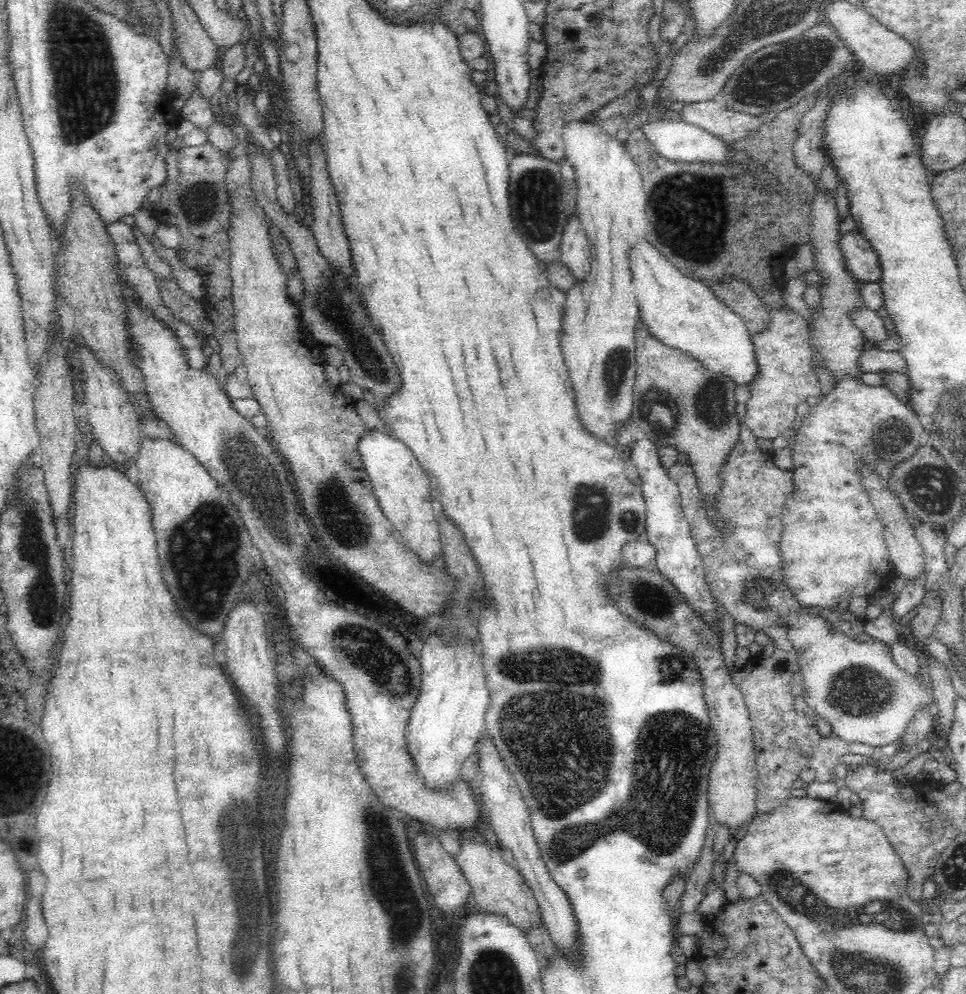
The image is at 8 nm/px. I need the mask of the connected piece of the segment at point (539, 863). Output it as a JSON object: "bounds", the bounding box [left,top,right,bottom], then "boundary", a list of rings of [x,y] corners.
{"bounds":[476,737,580,956],"boundary":[[[490,737],[479,742],[476,749],[479,760],[479,774],[477,778],[477,795],[481,802],[481,810],[484,810],[490,818],[492,830],[494,830],[500,846],[508,849],[516,859],[520,874],[525,879],[528,887],[533,890],[541,910],[541,918],[546,925],[551,940],[555,943],[558,954],[561,956],[580,956],[580,934],[576,917],[573,915],[572,905],[567,894],[552,880],[545,862],[542,860],[536,837],[534,836],[528,805],[518,792],[518,786],[514,784],[508,767],[504,764],[496,745]]]}

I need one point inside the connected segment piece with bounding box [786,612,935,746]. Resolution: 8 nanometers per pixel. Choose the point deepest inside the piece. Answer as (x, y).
(856, 686)

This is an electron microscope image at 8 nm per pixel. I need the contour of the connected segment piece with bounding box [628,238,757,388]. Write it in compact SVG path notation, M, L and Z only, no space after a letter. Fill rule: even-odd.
M648 239L637 243L632 244L628 255L639 303L639 320L647 326L649 334L662 344L698 359L708 369L730 377L736 386L747 384L751 388L757 377L757 362L744 321L722 303L707 284L680 272Z

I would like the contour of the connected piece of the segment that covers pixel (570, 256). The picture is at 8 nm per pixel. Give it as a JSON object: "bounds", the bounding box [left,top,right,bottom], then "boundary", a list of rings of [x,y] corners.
{"bounds":[561,212,591,282],"boundary":[[[576,212],[567,218],[562,232],[561,261],[577,281],[582,282],[590,272],[591,245]]]}

